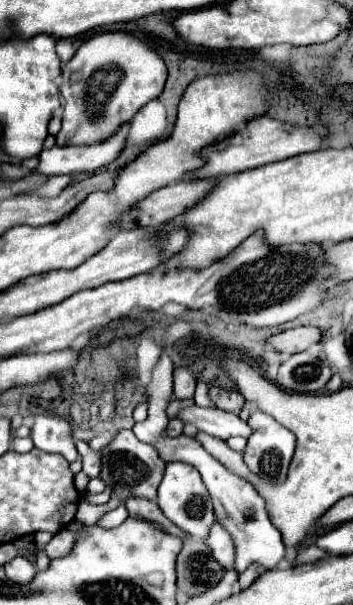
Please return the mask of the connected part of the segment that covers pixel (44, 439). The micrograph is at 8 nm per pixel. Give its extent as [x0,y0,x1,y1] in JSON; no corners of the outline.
[30,413,78,463]

